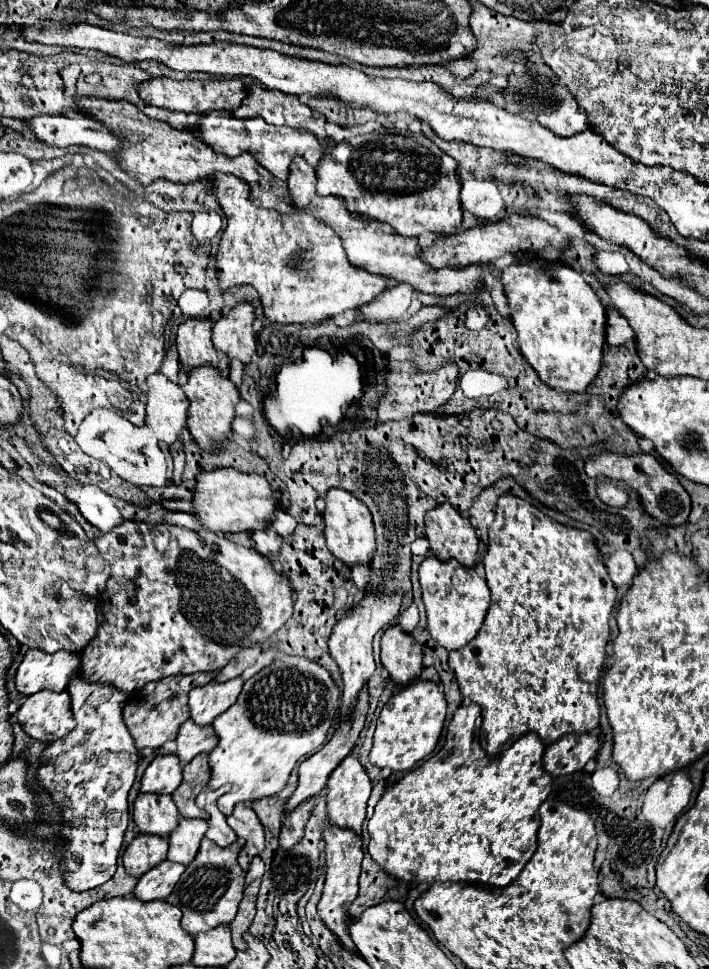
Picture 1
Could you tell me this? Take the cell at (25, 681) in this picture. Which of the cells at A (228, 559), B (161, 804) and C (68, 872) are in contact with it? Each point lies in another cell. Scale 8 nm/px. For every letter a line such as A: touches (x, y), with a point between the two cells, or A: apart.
A: touches (80, 663)
B: apart
C: touches (71, 679)

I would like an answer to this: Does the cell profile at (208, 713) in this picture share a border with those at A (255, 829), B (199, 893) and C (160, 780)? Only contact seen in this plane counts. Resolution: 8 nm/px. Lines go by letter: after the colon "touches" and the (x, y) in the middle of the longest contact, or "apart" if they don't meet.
A: apart
B: apart
C: apart

